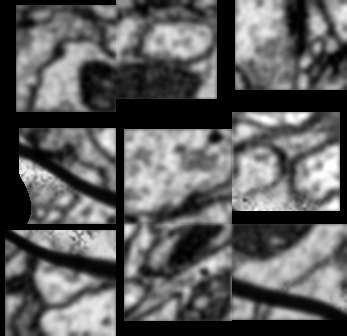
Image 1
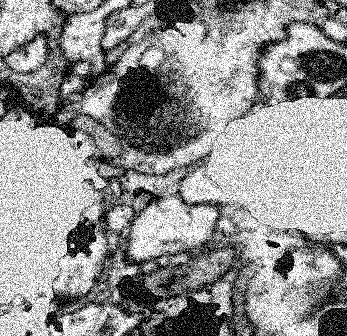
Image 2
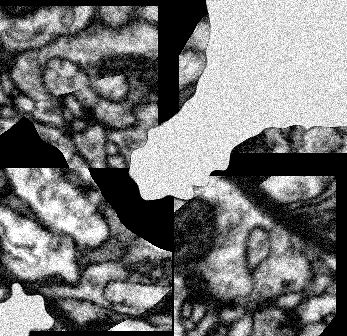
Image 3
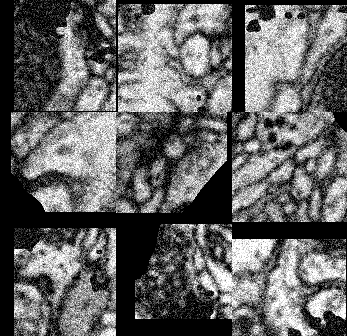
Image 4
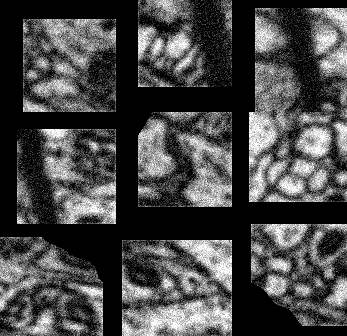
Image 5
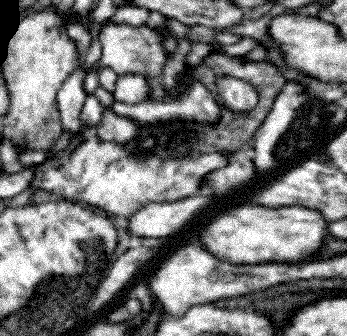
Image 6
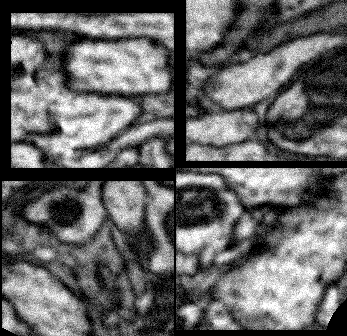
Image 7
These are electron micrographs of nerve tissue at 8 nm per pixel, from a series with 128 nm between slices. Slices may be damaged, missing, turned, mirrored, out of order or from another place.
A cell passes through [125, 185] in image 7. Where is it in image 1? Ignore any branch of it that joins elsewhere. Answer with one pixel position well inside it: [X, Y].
[263, 166]

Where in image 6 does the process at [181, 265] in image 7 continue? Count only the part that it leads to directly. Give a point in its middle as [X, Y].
[107, 78]

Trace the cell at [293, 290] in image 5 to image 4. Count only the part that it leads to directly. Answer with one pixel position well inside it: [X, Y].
[142, 190]

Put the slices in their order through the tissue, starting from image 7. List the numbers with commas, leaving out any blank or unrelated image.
7, 6, 3, 1, 2, 4, 5

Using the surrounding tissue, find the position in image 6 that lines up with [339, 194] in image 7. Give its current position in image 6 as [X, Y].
[6, 180]

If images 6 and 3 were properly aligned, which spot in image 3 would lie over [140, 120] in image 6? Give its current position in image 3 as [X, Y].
[196, 261]

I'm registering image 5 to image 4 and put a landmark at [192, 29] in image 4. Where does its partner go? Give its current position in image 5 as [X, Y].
[320, 132]

